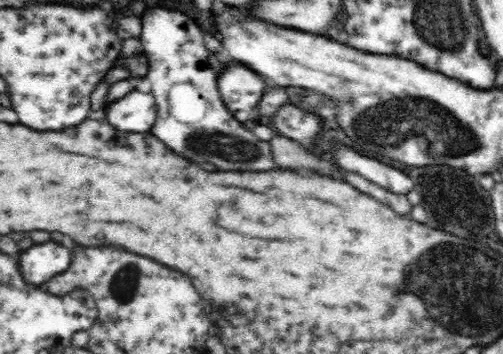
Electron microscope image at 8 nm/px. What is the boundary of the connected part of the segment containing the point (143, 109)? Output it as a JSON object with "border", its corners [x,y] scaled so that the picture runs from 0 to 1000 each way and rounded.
{"border":[[[262,254],[243,280],[221,288],[207,322],[215,347],[235,370],[290,376],[310,342],[312,302],[306,271],[274,254]]]}

